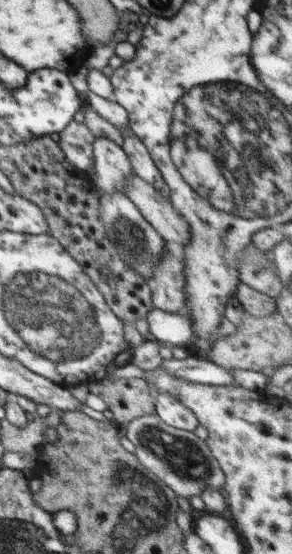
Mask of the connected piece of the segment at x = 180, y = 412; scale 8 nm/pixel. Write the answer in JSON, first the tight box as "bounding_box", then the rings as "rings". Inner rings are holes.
{"bounding_box":[155,393,199,432],"rings":[[[159,393],[155,402],[158,417],[176,429],[193,432],[199,425],[197,415],[190,411],[177,397],[170,393]]]}

